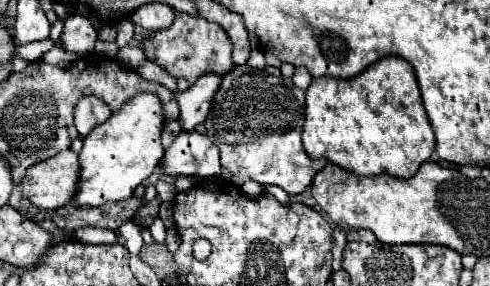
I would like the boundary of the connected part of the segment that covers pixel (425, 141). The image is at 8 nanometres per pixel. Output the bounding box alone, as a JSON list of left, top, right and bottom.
[302,56,436,178]

